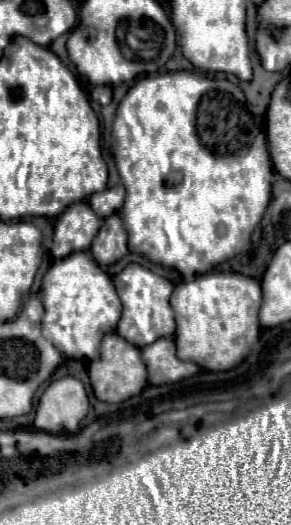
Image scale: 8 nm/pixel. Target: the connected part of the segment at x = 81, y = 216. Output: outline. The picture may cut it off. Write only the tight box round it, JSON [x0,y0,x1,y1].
[53,202,101,258]

